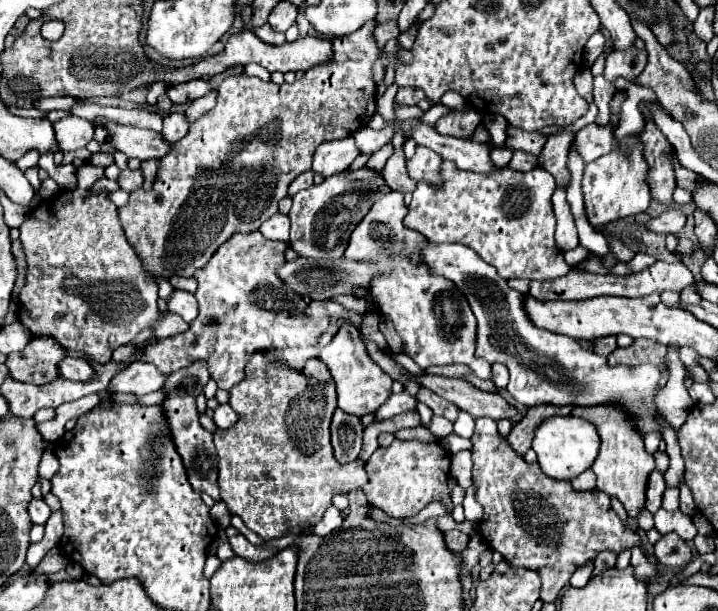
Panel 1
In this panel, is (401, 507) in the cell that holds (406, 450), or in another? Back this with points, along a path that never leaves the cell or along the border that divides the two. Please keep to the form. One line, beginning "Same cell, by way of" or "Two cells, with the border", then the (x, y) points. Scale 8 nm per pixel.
Same cell, by way of (408, 479)

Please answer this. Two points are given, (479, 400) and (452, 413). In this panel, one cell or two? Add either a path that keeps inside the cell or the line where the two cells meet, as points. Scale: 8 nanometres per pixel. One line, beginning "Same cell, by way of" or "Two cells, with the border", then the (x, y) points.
Two cells, with the border (420, 385), (427, 387), (436, 395), (451, 401), (459, 407), (459, 410)

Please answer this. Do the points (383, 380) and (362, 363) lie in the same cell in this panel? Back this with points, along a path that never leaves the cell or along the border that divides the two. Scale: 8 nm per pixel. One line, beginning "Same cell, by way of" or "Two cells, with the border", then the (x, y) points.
Same cell, by way of (373, 372)

